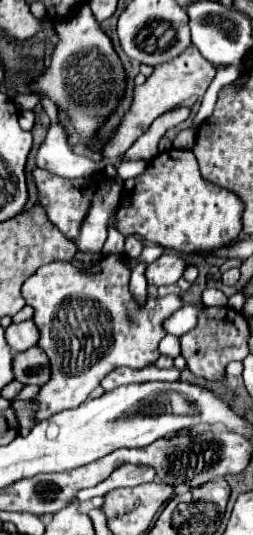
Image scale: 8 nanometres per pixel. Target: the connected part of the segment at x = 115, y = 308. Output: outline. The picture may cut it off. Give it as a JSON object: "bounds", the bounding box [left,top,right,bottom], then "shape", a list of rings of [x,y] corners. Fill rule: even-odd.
{"bounds":[23,254,183,422],"shape":[[[109,254],[101,258],[93,268],[79,270],[73,264],[53,262],[41,266],[33,276],[29,276],[23,284],[23,298],[29,306],[35,308],[33,322],[39,328],[39,342],[37,346],[43,348],[43,352],[49,356],[51,364],[51,378],[47,384],[41,386],[33,402],[37,402],[37,410],[33,414],[33,422],[41,422],[55,412],[61,412],[65,408],[77,408],[87,400],[87,396],[99,386],[99,382],[115,368],[129,366],[129,368],[147,368],[157,362],[161,356],[157,346],[159,340],[167,334],[163,328],[163,322],[183,306],[181,296],[167,294],[163,298],[147,296],[147,302],[141,306],[139,312],[133,312],[131,308],[137,304],[133,300],[133,294],[129,292],[129,276],[131,270],[127,266],[127,260],[121,254]]]}

